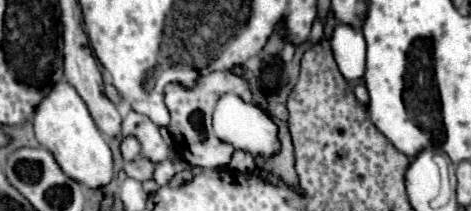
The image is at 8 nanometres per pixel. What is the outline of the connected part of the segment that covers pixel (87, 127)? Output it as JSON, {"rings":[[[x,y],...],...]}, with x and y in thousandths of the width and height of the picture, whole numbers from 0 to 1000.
{"rings":[[[144,389],[119,398],[76,502],[72,616],[85,692],[106,711],[132,815],[140,815],[140,834],[149,834],[153,853],[166,853],[166,872],[183,882],[187,900],[208,900],[234,872],[234,853],[242,844],[238,720],[229,701],[229,673],[208,626],[183,493]]]}

